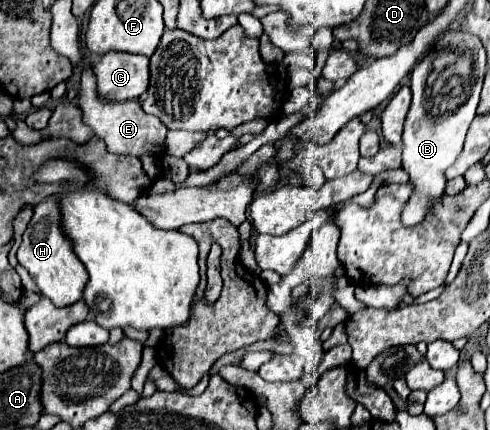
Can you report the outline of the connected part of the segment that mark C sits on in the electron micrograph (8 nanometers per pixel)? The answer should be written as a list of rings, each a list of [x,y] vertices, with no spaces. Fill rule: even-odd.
[[[108,52],[94,66],[98,94],[110,102],[136,100],[148,90],[148,58],[124,52]]]

